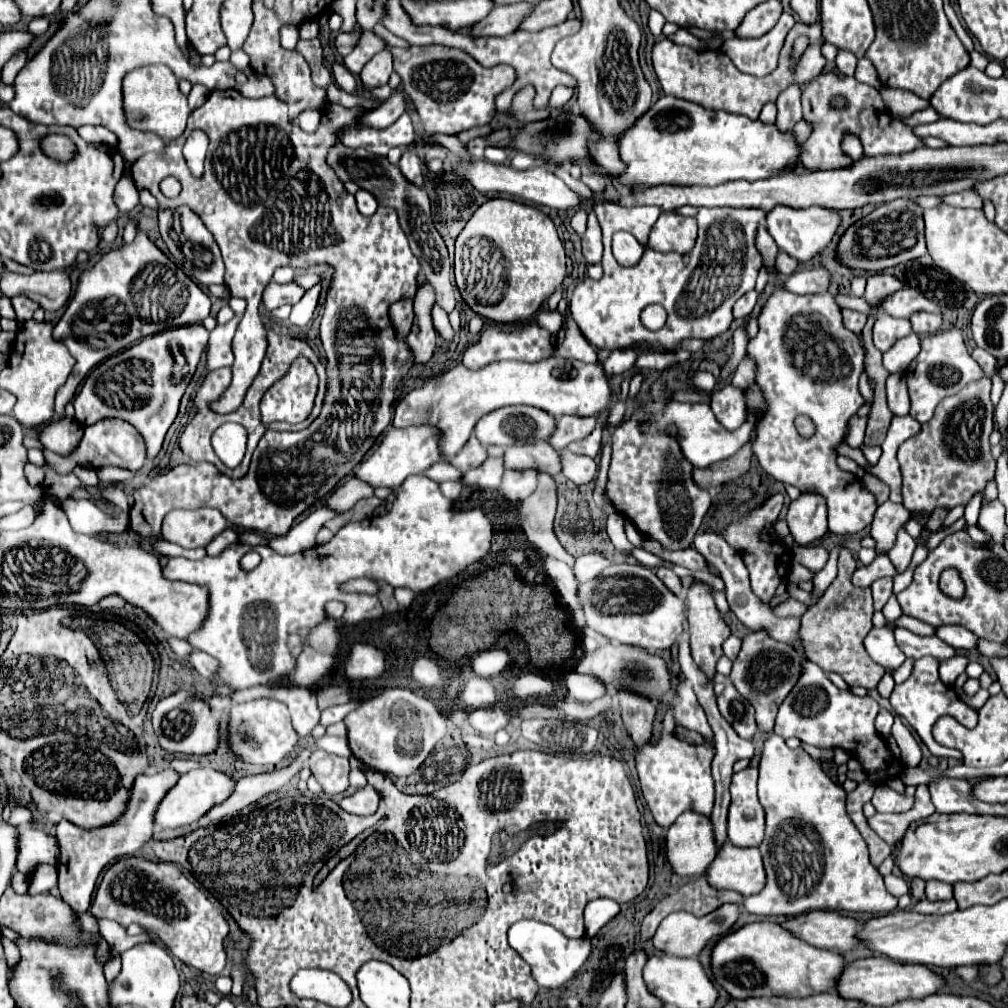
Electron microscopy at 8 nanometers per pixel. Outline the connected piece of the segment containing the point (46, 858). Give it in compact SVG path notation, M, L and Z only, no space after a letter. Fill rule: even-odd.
M20 827L16 845L18 845L16 869L26 875L31 874L34 867L40 867L42 863L58 861L56 837L44 831L38 831L32 827ZM52 849L54 849L54 855L48 855L52 853Z

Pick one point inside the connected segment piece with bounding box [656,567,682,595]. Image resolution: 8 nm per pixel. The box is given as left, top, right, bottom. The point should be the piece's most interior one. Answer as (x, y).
(666, 576)

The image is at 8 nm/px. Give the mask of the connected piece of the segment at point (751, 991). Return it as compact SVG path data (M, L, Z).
M760 921L746 923L734 933L728 933L716 941L710 955L714 983L724 987L734 999L762 997L764 993L778 997L808 997L826 993L834 987L838 971L842 971L842 955L808 945L796 939L778 923Z

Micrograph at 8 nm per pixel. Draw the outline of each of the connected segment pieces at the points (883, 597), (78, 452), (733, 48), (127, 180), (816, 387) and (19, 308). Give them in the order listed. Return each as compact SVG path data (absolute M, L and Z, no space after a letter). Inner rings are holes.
M884 577L884 579L877 579L872 583L872 597L874 597L874 607L882 609L888 601L888 597L892 595L892 579Z
M100 419L98 423L86 427L84 437L76 445L76 449L66 457L62 457L62 455L58 455L58 453L54 453L50 449L42 449L42 453L44 453L46 465L50 469L54 469L56 473L60 473L60 475L72 473L76 467L102 469L102 467L108 467L108 465L130 469L132 473L136 473L146 461L146 451L144 451L140 433L130 423L126 423L122 419Z
M782 13L780 21L766 35L758 39L728 39L724 41L722 51L742 73L756 77L768 75L776 67L784 37L794 23L796 21L790 13Z
M124 173L122 179L118 181L116 191L114 191L114 201L120 209L120 213L130 213L134 207L138 207L138 189L136 189L130 173Z
M776 289L760 311L758 333L748 341L746 353L756 363L754 381L766 401L766 411L756 421L756 439L752 443L752 451L762 469L776 481L794 485L802 493L824 497L828 507L828 529L832 533L852 535L868 527L876 511L874 497L864 491L862 480L838 469L834 453L834 445L838 445L844 437L848 419L864 405L864 397L858 391L858 379L862 375L862 343L856 333L842 325L840 307L836 305L834 297L828 291L818 295L794 295L784 289ZM798 415L808 415L816 425L816 431L810 439L804 439L796 431L794 419Z
M16 296L12 297L12 307L14 307L14 311L16 311L16 319L18 319L20 323L24 323L24 321L30 321L30 319L32 319L34 311L36 311L40 305L34 301L30 301L27 297Z

